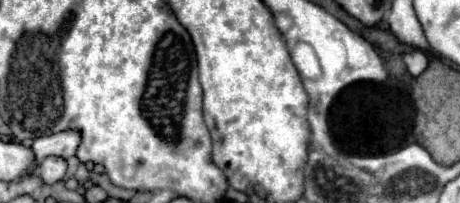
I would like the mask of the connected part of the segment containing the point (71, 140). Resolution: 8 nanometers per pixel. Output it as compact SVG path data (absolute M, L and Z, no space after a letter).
M68 129L68 131L60 131L56 135L46 135L46 137L38 137L32 145L34 153L36 153L36 159L42 161L44 157L50 157L50 155L56 155L56 157L72 157L76 155L76 149L82 141L82 135L80 131L74 131L74 129Z

